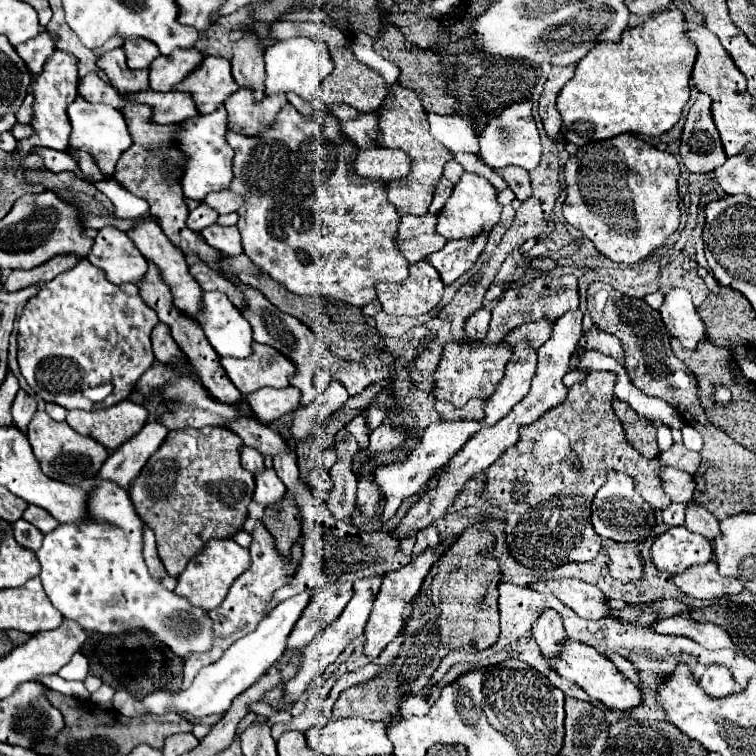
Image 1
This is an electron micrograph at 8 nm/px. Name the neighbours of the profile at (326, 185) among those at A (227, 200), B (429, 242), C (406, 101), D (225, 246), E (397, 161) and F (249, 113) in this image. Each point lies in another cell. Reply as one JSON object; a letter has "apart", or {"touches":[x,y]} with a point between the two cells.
{"A":{"touches":[240,194]},"B":{"touches":[394,243]},"C":{"touches":[389,202]},"D":{"touches":[241,237]},"E":{"touches":[361,175]},"F":{"touches":[263,132]}}

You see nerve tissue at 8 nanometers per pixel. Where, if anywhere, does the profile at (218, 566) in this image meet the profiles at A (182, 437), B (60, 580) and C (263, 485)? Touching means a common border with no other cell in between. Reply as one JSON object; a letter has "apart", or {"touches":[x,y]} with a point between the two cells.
{"A":{"touches":[200,551]},"B":{"touches":[190,601]},"C":"apart"}

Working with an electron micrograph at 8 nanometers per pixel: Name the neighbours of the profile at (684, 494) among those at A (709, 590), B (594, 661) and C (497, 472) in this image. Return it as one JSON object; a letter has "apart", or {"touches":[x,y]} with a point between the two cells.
{"A":"apart","B":"apart","C":{"touches":[660,479]}}

